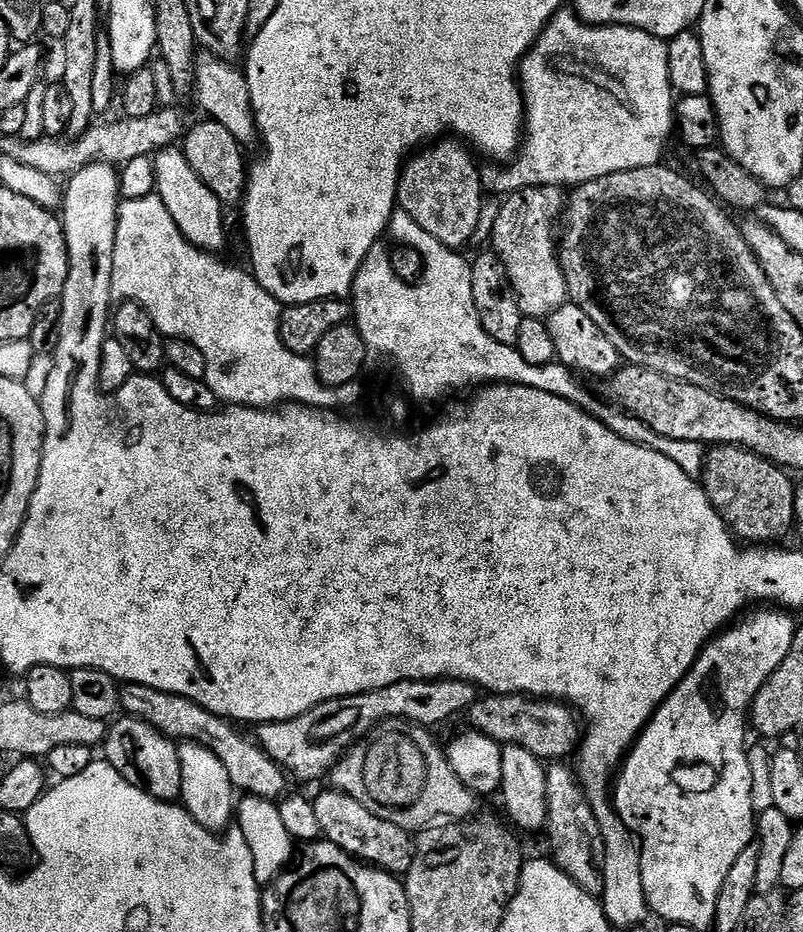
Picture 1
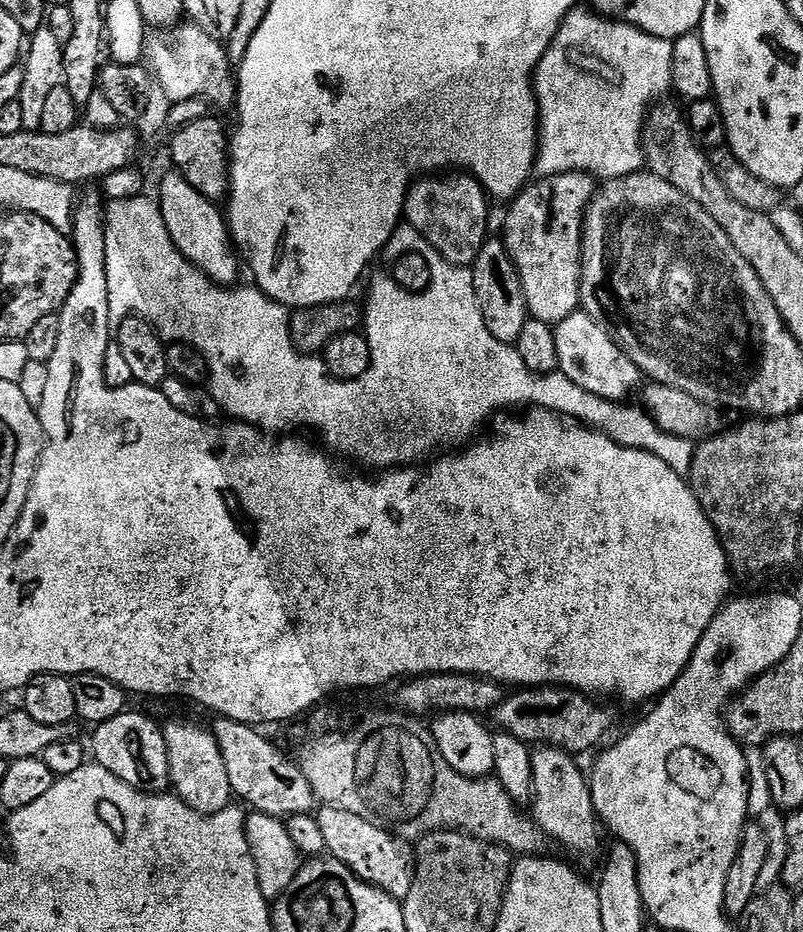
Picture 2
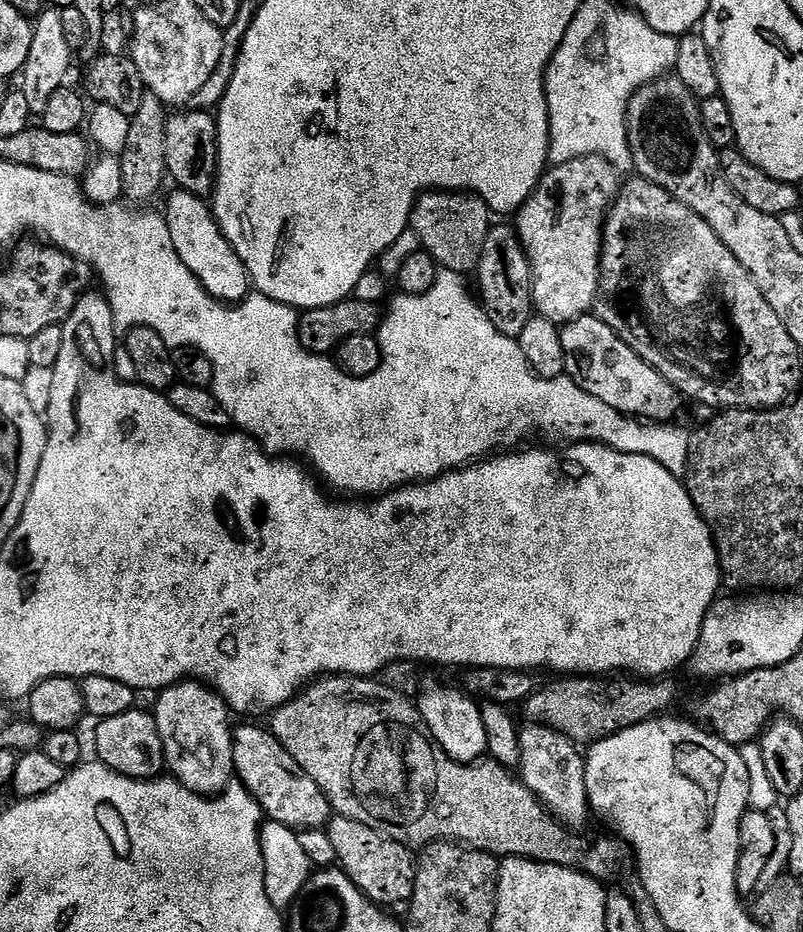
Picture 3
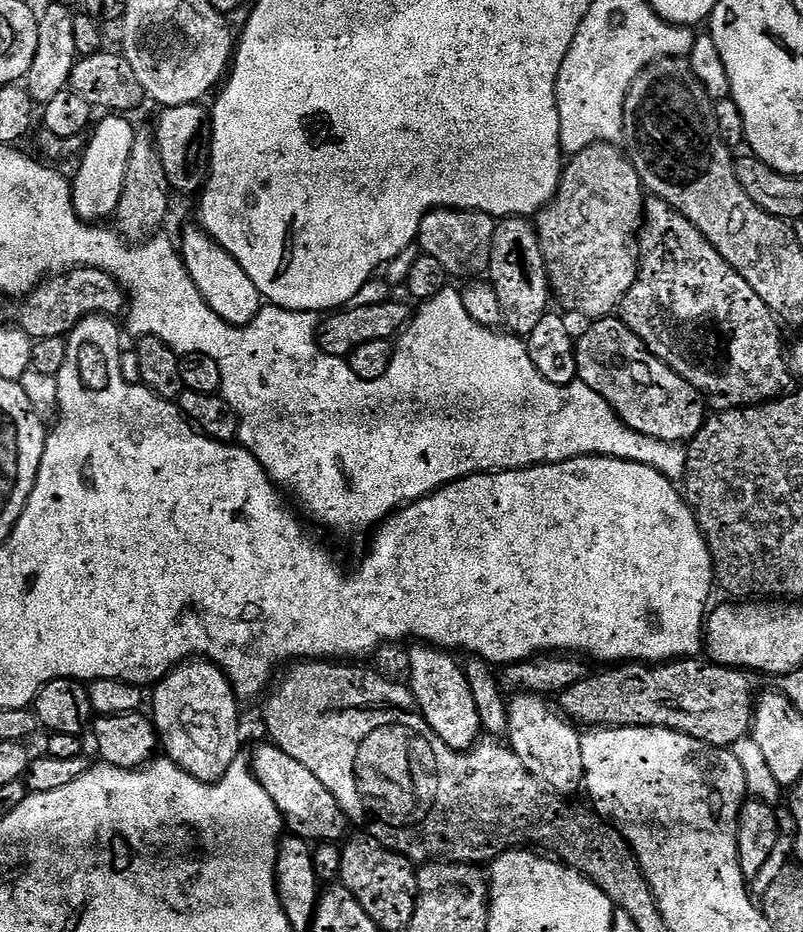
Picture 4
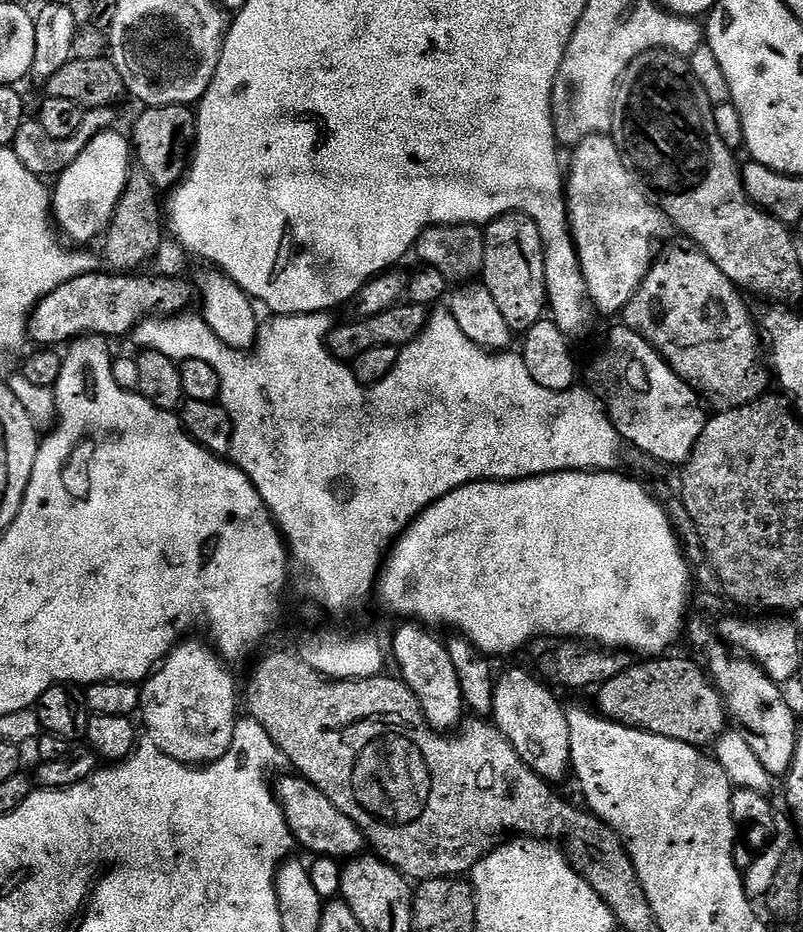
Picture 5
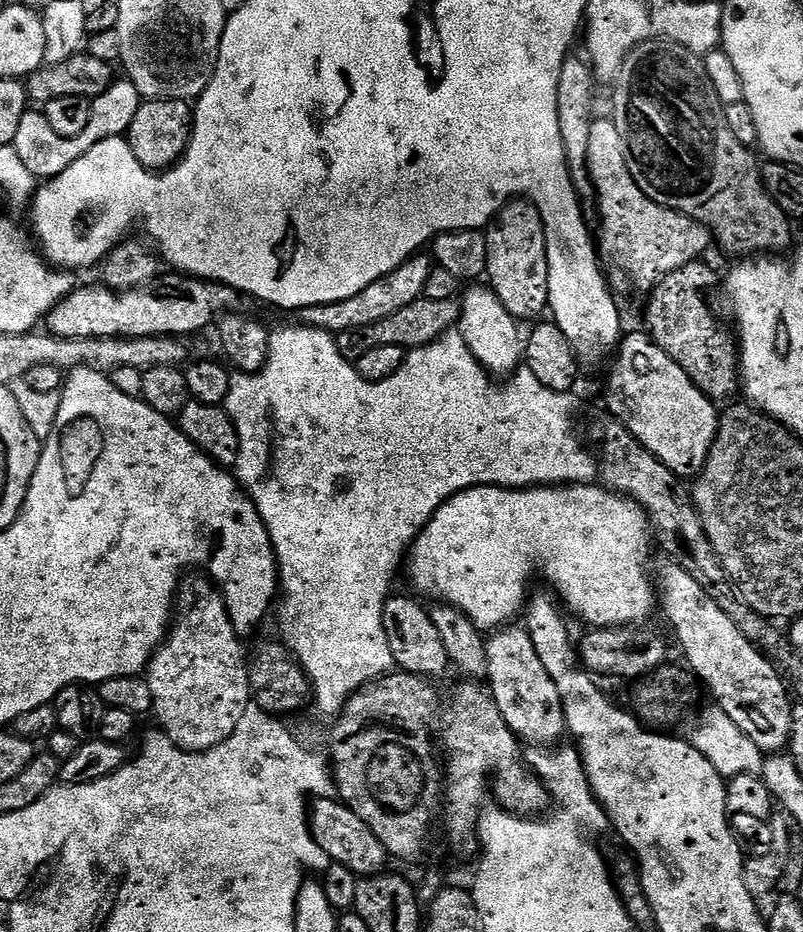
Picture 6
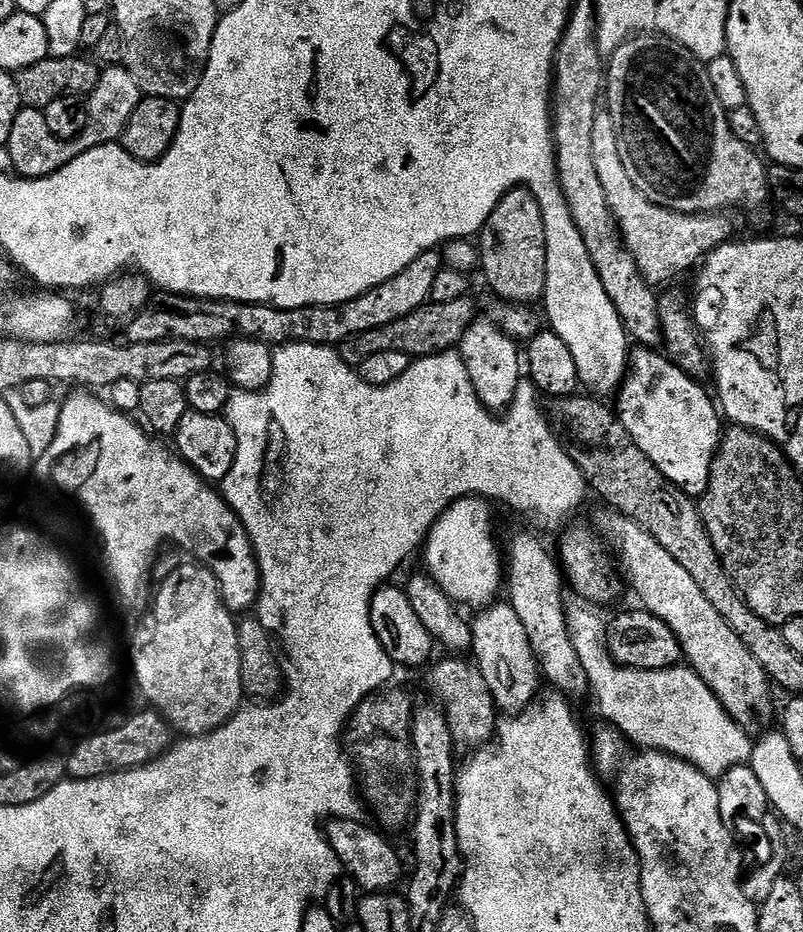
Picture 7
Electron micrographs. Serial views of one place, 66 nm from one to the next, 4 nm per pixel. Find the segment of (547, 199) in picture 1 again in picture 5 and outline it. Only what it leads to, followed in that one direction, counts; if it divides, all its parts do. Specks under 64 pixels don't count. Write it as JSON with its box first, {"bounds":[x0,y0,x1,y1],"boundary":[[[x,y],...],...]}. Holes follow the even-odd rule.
{"bounds":[566,135,670,313],"boundary":[[[611,135],[588,136],[575,145],[572,156],[572,172],[566,176],[568,218],[572,226],[572,238],[580,254],[580,268],[588,283],[595,309],[602,312],[623,313],[632,301],[640,284],[648,277],[648,270],[657,259],[656,243],[660,235],[670,228],[670,221],[650,199],[645,185],[628,163],[619,143]]]}

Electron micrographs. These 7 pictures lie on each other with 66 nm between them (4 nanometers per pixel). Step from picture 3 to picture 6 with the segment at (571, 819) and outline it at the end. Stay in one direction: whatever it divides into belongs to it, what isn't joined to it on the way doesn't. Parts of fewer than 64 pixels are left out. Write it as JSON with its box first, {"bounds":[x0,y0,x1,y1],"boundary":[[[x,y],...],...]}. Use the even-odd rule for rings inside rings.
{"bounds":[486,626,566,746],"boundary":[[[505,626],[487,637],[486,680],[494,702],[498,710],[502,710],[502,718],[506,718],[506,726],[510,726],[512,733],[528,746],[552,746],[566,732],[562,698],[558,698],[558,686],[554,678],[546,674],[546,666],[542,666],[542,658],[538,658],[538,650],[534,650],[527,627],[516,627]]]}

